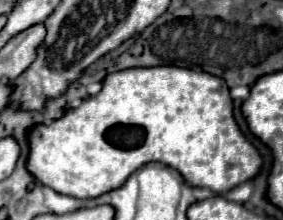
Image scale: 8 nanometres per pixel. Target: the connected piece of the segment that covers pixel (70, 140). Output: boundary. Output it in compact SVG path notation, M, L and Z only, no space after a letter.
M177 66L127 68L107 74L103 90L97 96L85 98L79 108L67 110L63 118L51 122L49 126L35 126L31 130L29 144L29 172L55 192L83 200L117 190L135 170L153 160L175 168L191 186L209 188L221 196L255 178L263 168L261 154L241 134L233 118L233 100L225 80L207 72Z

